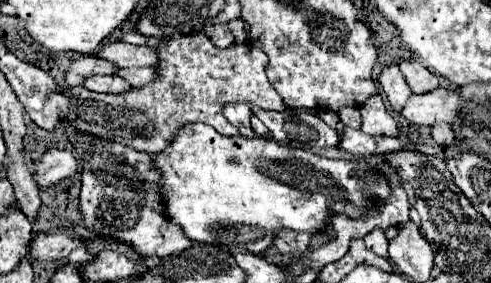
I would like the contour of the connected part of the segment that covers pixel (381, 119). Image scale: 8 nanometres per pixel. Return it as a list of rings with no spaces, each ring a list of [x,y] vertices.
[[[376,95],[360,106],[363,118],[363,132],[373,136],[399,136],[401,130],[395,126],[395,120],[389,116],[381,96]]]

